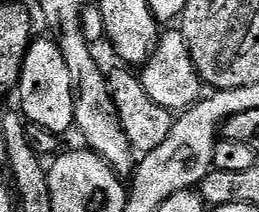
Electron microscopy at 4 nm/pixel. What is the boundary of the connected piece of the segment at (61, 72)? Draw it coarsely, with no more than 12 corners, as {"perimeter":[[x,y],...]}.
{"perimeter":[[59,41],[28,49],[19,109],[33,127],[75,127],[78,89]]}

